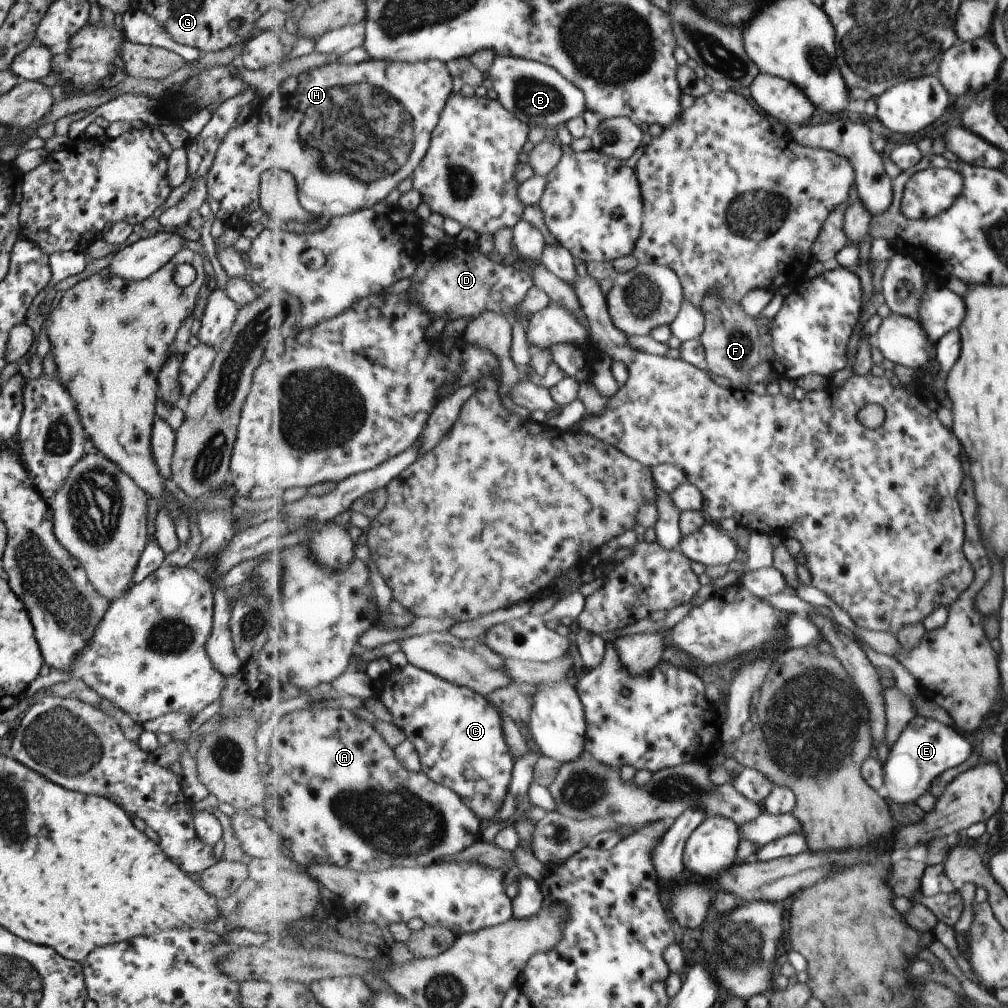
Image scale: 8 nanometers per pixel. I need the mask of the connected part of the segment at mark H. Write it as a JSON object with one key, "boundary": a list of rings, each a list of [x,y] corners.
{"boundary":[[[369,59],[355,64],[345,64],[337,61],[302,72],[293,82],[289,92],[282,95],[271,95],[268,100],[261,99],[257,107],[249,108],[240,121],[235,122],[225,133],[213,155],[211,166],[205,174],[206,190],[203,194],[203,199],[209,205],[210,216],[221,220],[224,227],[236,229],[241,233],[248,233],[257,228],[258,218],[261,218],[264,213],[258,204],[258,181],[260,180],[260,174],[267,169],[281,169],[293,174],[298,184],[301,204],[311,212],[312,217],[317,216],[317,224],[321,224],[321,228],[326,229],[332,218],[342,217],[345,214],[351,214],[351,212],[354,213],[378,205],[401,184],[401,180],[409,178],[415,172],[415,169],[422,164],[423,158],[426,157],[430,149],[432,134],[439,124],[443,109],[446,108],[447,101],[452,93],[451,90],[453,90],[453,76],[451,76],[447,64],[439,59],[419,62]]]}

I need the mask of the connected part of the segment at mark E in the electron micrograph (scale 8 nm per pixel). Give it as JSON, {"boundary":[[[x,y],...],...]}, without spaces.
{"boundary":[[[917,715],[911,720],[891,748],[888,759],[884,762],[886,781],[883,794],[889,802],[899,804],[910,803],[929,792],[938,774],[961,764],[972,752],[969,741],[959,730],[923,715]]]}

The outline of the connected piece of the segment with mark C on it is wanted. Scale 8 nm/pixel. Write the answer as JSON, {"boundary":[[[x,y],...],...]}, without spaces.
{"boundary":[[[415,665],[391,670],[384,677],[387,683],[379,700],[386,705],[393,724],[405,734],[406,740],[412,740],[416,744],[422,758],[422,770],[435,782],[458,791],[481,820],[495,821],[510,793],[516,763],[506,741],[499,710],[481,693],[457,686]]]}

